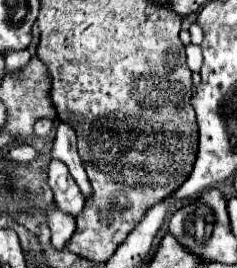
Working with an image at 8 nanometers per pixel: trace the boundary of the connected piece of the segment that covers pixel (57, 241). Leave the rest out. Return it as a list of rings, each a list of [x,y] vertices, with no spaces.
[[[54,207],[54,209],[48,209],[44,217],[52,231],[52,245],[58,249],[66,247],[68,239],[74,233],[74,215],[66,215],[64,211],[58,211],[58,207]]]

